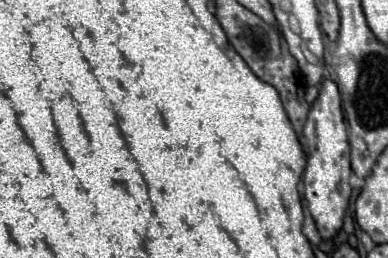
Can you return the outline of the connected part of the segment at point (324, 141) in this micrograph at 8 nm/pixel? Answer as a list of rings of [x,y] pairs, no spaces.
[[[324,80],[318,98],[310,106],[308,118],[304,122],[304,130],[300,136],[304,152],[308,156],[308,164],[302,175],[303,196],[306,196],[308,210],[316,222],[316,228],[322,238],[332,238],[342,228],[342,218],[350,200],[350,144],[348,132],[342,114],[342,100],[334,80]]]

